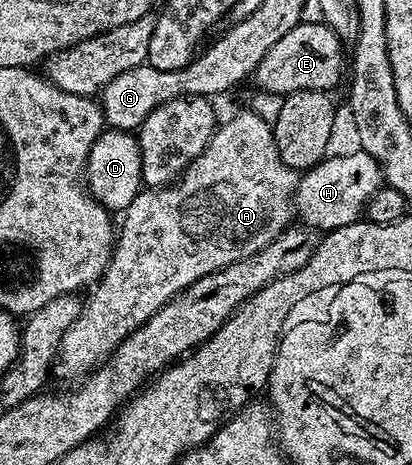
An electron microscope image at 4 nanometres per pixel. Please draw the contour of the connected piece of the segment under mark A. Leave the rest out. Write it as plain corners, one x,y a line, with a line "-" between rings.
244,108
241,114
233,116
229,122
221,121
217,125
216,132
212,139
206,144
204,151
194,159
184,173
176,179
175,182
161,186
159,188
144,188
138,196
134,196
134,200
122,212
124,223
119,223
118,233
114,238
112,248
112,258
108,262
108,266
104,269
104,275
100,277
99,282
91,287
88,302
83,303
80,311
80,318
70,324
70,328
62,336
60,341
60,352
54,363
54,374
60,378
76,378
83,379
92,373
97,366
107,362
112,357
112,351
118,348
118,344
122,344
124,338
129,338
134,331
140,326
146,324
146,320
150,320
160,308
162,308
173,296
180,294
186,288
190,288
190,284
194,284
194,280
198,280
202,276
210,276
210,272
218,272
222,268
226,268
230,264
234,264
238,260
242,260
246,256
254,256
254,252
262,252
262,248
266,248
266,244
270,244
275,240
281,232
288,229
294,218
294,199
298,193
298,174
297,171
290,169
284,161
278,156
278,148
276,141
272,139
272,123
262,120
262,116
258,116
251,108

